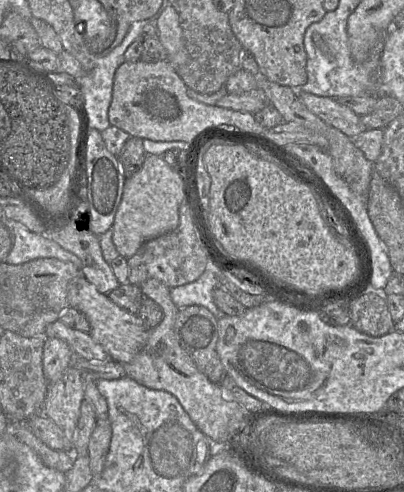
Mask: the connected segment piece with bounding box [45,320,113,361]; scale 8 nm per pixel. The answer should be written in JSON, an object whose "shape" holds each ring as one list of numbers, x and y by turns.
{"shape":[[60,320,49,324,45,330,45,335,46,337,65,341,75,357,88,361,113,361,104,348,92,338,90,333,72,329]]}

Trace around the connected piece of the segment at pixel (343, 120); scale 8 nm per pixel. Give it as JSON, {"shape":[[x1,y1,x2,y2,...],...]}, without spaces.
{"shape":[[300,92,298,96,309,111,348,137,355,137,366,131,361,117,347,106,340,104,336,99,306,92]]}

